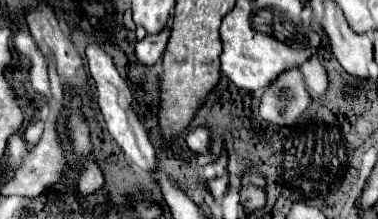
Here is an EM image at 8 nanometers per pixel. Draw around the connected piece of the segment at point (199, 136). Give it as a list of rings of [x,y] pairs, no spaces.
[[[197,127],[197,129],[189,131],[187,145],[193,151],[197,151],[197,153],[205,153],[207,151],[207,145],[209,145],[209,131],[207,131],[207,127]]]

